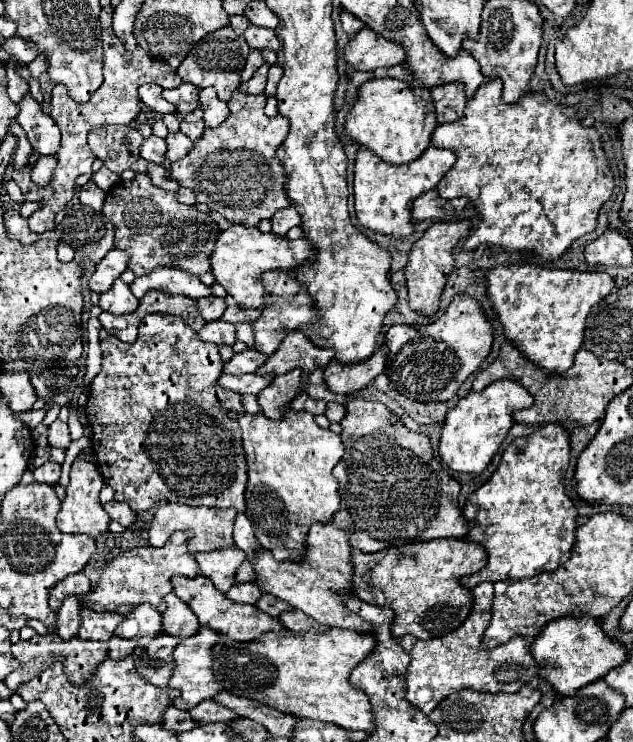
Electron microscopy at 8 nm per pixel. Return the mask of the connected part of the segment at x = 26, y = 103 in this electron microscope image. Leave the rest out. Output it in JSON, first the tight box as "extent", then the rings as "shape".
{"extent":[16,92,60,156],"shape":[[[30,92],[18,102],[18,110],[20,112],[18,112],[16,120],[24,128],[32,148],[44,156],[56,154],[56,150],[60,146],[60,130],[54,124],[54,120],[48,114],[44,114],[44,110],[32,98]]]}

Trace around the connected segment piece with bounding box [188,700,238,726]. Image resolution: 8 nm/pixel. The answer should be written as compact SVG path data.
M204 700L202 704L198 704L198 708L192 708L188 710L188 714L192 716L192 720L202 726L202 724L214 724L214 722L226 722L226 720L232 720L236 718L238 714L216 704L214 700Z

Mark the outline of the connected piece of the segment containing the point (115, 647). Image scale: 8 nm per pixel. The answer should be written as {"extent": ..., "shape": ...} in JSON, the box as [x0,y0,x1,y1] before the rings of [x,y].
{"extent":[108,636,134,660],"shape":[[[112,636],[108,640],[108,656],[114,658],[114,660],[122,660],[126,656],[132,654],[134,650],[134,642],[132,640],[124,640],[124,638],[118,638],[118,636]]]}

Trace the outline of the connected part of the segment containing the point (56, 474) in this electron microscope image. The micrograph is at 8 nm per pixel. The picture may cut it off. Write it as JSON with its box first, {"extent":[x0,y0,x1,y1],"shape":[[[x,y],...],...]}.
{"extent":[32,462,60,484],"shape":[[[46,462],[38,468],[32,470],[34,472],[34,480],[36,482],[44,482],[44,484],[56,484],[60,478],[60,464],[56,462]]]}

